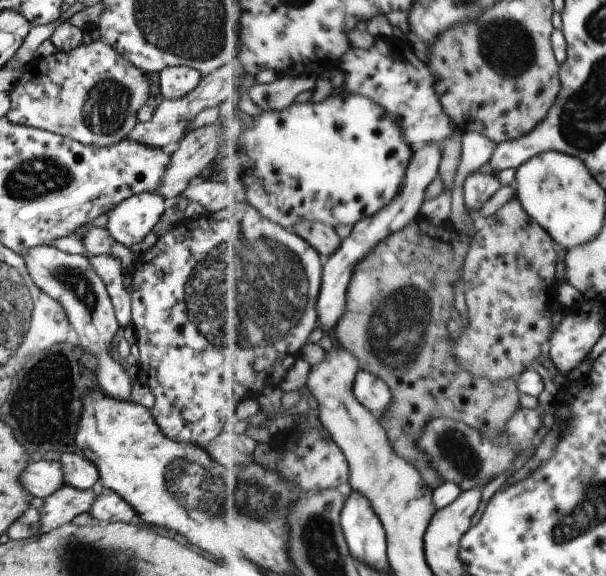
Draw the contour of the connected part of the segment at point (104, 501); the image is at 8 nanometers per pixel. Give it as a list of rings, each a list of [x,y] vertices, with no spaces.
[[[98,489],[94,503],[88,513],[95,523],[132,522],[135,519],[134,510],[117,493],[108,489]]]

